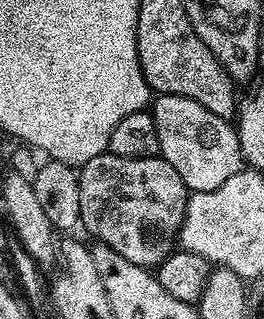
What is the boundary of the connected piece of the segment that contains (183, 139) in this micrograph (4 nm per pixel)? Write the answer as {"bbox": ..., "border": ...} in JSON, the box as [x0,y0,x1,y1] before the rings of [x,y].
{"bbox":[151,93,243,193],"border":[[[163,93],[152,98],[151,112],[155,131],[159,131],[159,156],[179,171],[179,179],[183,179],[186,189],[195,193],[215,191],[215,187],[223,187],[231,175],[243,168],[236,128],[226,118],[195,103],[195,99]]]}

